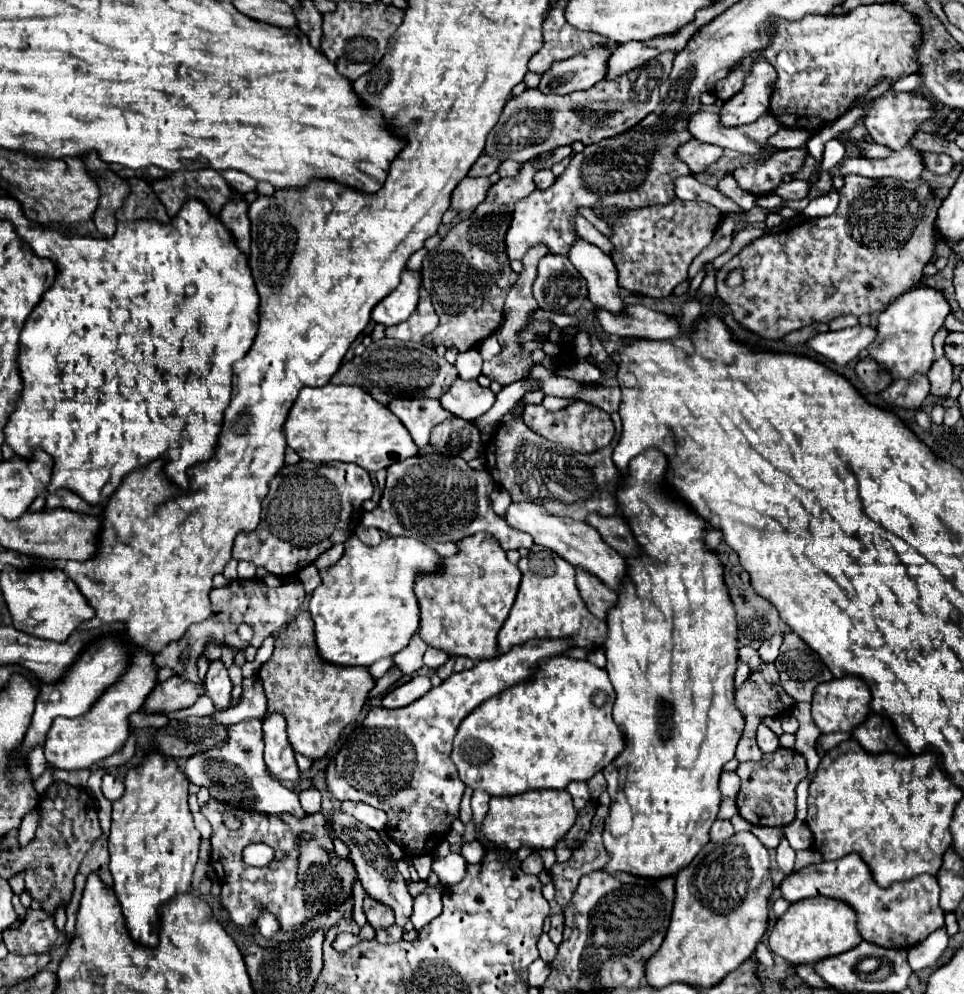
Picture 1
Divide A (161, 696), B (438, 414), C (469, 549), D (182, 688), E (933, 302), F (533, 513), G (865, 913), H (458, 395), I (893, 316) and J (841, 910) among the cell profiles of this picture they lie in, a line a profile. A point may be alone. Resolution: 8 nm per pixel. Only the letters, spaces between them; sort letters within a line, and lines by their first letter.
A D
B
C
E I
F
G
H
J

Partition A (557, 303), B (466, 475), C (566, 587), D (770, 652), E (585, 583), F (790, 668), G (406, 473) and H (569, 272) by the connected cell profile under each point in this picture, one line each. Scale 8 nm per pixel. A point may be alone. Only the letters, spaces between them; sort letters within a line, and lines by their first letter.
A H
B G
C
D
E
F

